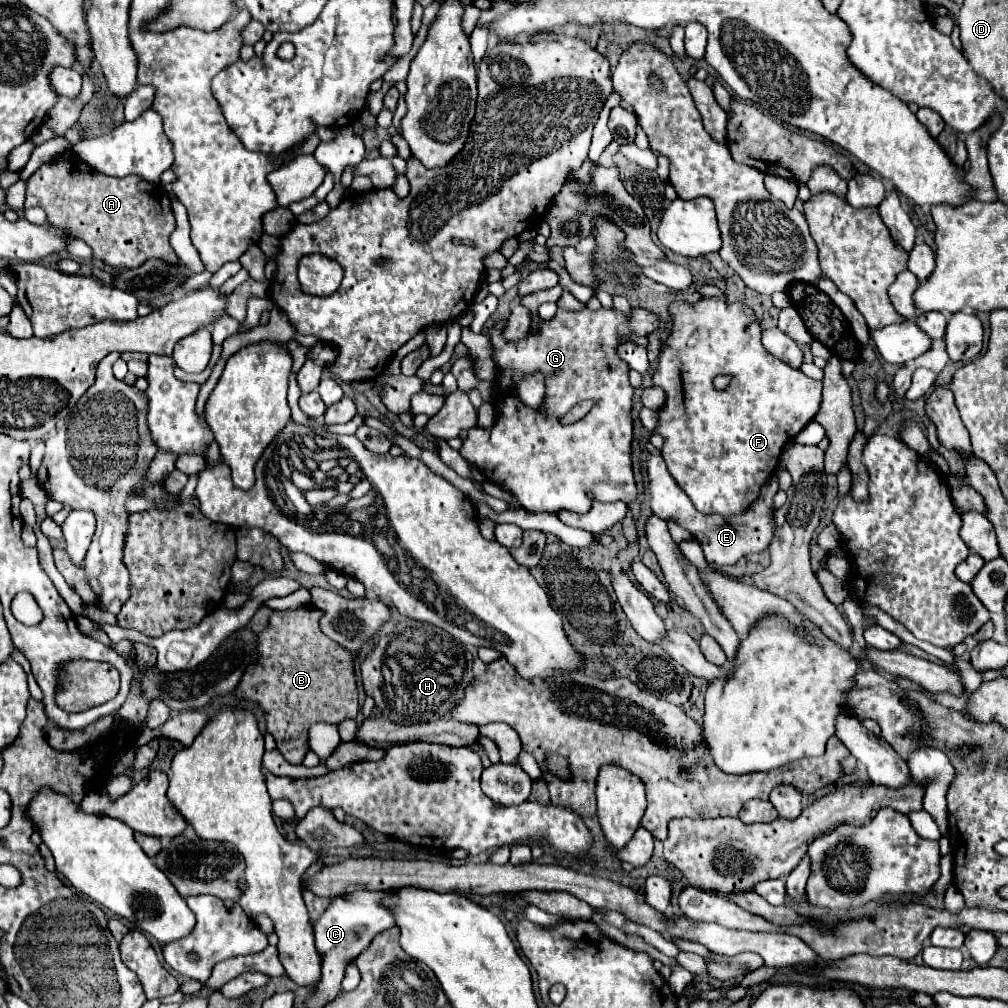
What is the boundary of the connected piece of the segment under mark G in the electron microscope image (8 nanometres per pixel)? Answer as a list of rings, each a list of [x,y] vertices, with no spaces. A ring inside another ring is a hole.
[[[635,306],[629,310],[629,316],[619,312],[617,308],[581,308],[581,310],[565,310],[559,308],[551,320],[539,320],[537,330],[529,330],[529,334],[517,342],[511,342],[503,336],[507,328],[507,320],[497,320],[493,328],[487,332],[493,348],[493,360],[497,364],[495,378],[495,422],[491,428],[471,428],[461,446],[461,456],[475,466],[489,482],[501,486],[511,492],[519,504],[529,512],[559,512],[573,510],[579,514],[589,512],[593,500],[599,502],[625,502],[633,504],[637,500],[637,482],[633,474],[631,460],[631,442],[633,442],[633,388],[629,384],[629,366],[619,360],[617,348],[623,344],[623,336],[649,336],[659,328],[659,314]],[[531,374],[541,374],[545,380],[545,398],[539,408],[531,408],[523,404],[517,394],[517,386]],[[593,398],[597,404],[577,422],[563,424],[561,418],[579,402]],[[587,494],[593,494],[593,500]]]

